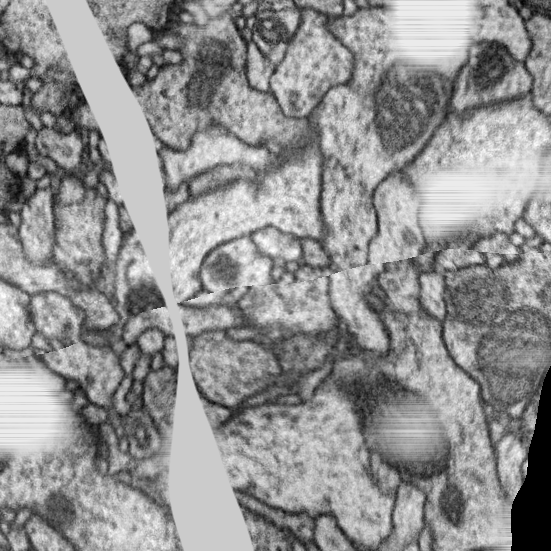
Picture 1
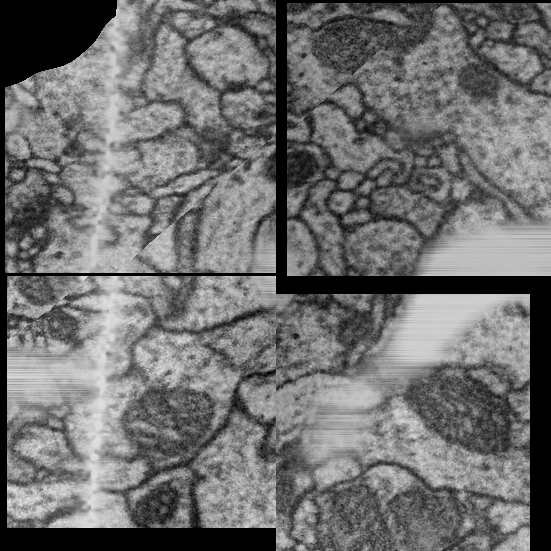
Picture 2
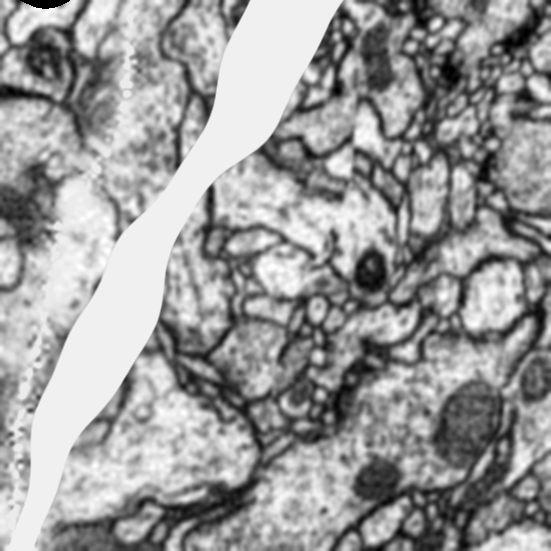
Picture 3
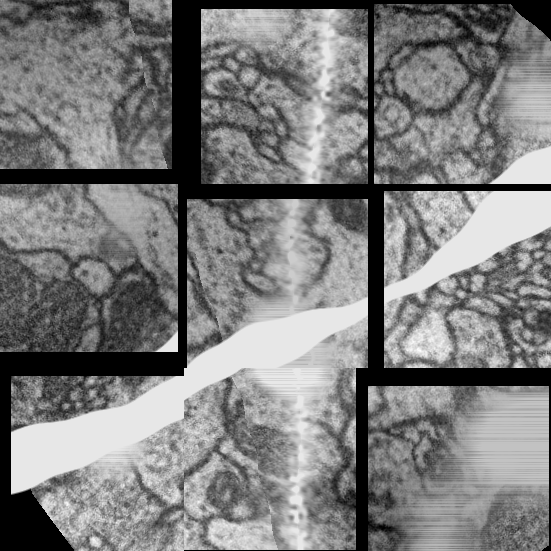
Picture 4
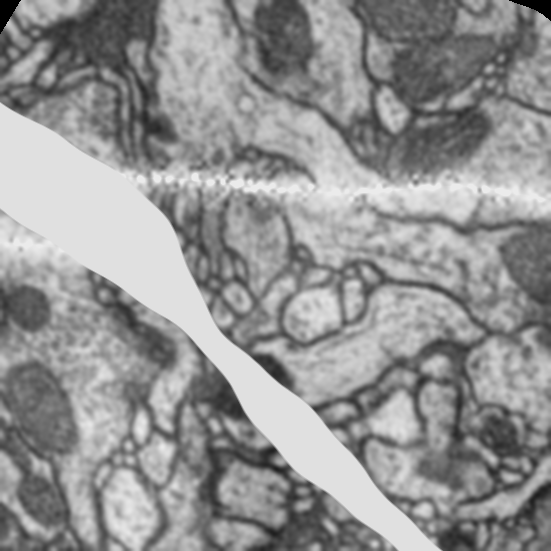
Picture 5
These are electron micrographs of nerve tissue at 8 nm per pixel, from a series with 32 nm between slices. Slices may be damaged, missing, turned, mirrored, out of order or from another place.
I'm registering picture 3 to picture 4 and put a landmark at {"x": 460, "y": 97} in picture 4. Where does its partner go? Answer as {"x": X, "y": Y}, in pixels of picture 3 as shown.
{"x": 501, "y": 254}

